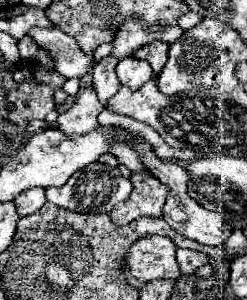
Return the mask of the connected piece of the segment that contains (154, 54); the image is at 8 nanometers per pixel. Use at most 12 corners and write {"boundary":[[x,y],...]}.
{"boundary":[[167,43],[139,47],[135,57],[149,61],[157,75],[167,63]]}

